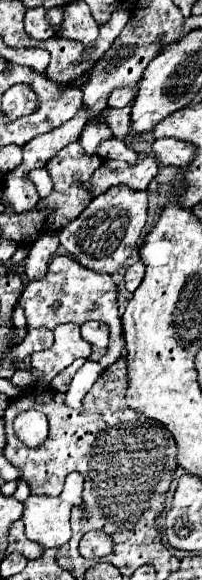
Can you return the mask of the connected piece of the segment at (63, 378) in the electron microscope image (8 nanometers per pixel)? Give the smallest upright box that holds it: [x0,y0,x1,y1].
[51,358,85,393]

